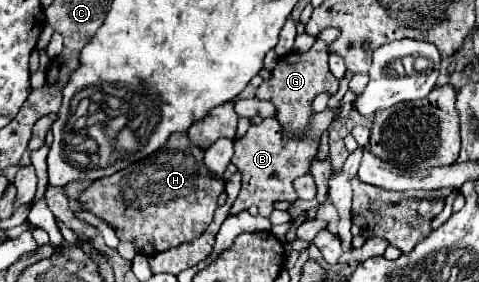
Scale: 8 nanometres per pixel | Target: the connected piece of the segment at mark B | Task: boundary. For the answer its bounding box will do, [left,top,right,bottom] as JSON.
[230,110,334,218]

